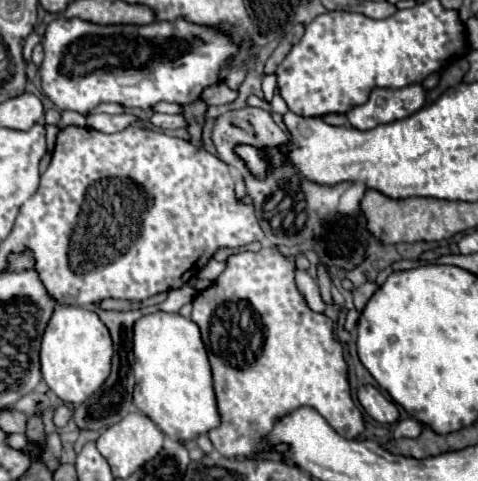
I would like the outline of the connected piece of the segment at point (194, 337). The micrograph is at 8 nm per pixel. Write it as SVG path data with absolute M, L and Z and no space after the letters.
M155 312L135 322L135 394L133 404L149 416L171 440L187 442L217 428L221 416L211 384L211 368L199 326L181 314Z

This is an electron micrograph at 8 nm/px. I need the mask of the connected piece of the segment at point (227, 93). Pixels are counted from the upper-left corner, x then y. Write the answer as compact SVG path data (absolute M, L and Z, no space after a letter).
M219 82L211 88L205 88L203 92L203 102L207 102L209 106L219 106L219 104L229 104L237 98L237 92L233 92L225 82Z

